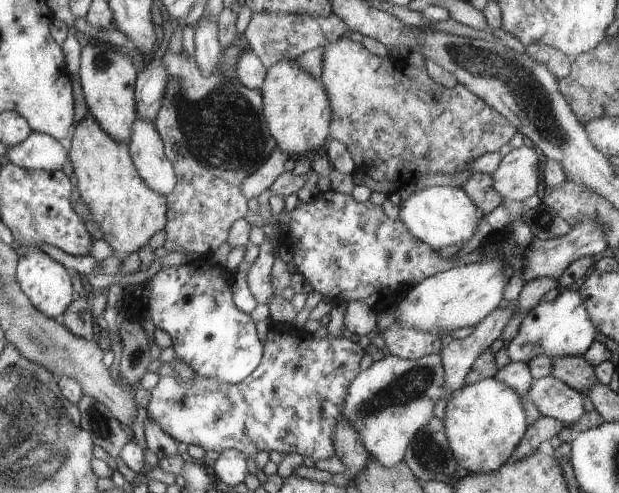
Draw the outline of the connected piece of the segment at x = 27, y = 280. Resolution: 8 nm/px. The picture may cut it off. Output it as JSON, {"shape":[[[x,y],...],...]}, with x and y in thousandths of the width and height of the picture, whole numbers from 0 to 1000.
{"shape":[[[32,499],[26,505],[29,535],[26,542],[26,568],[34,586],[45,598],[48,613],[79,645],[92,647],[92,639],[103,639],[108,627],[121,611],[115,562],[108,544],[76,521],[66,503],[53,499]]]}

